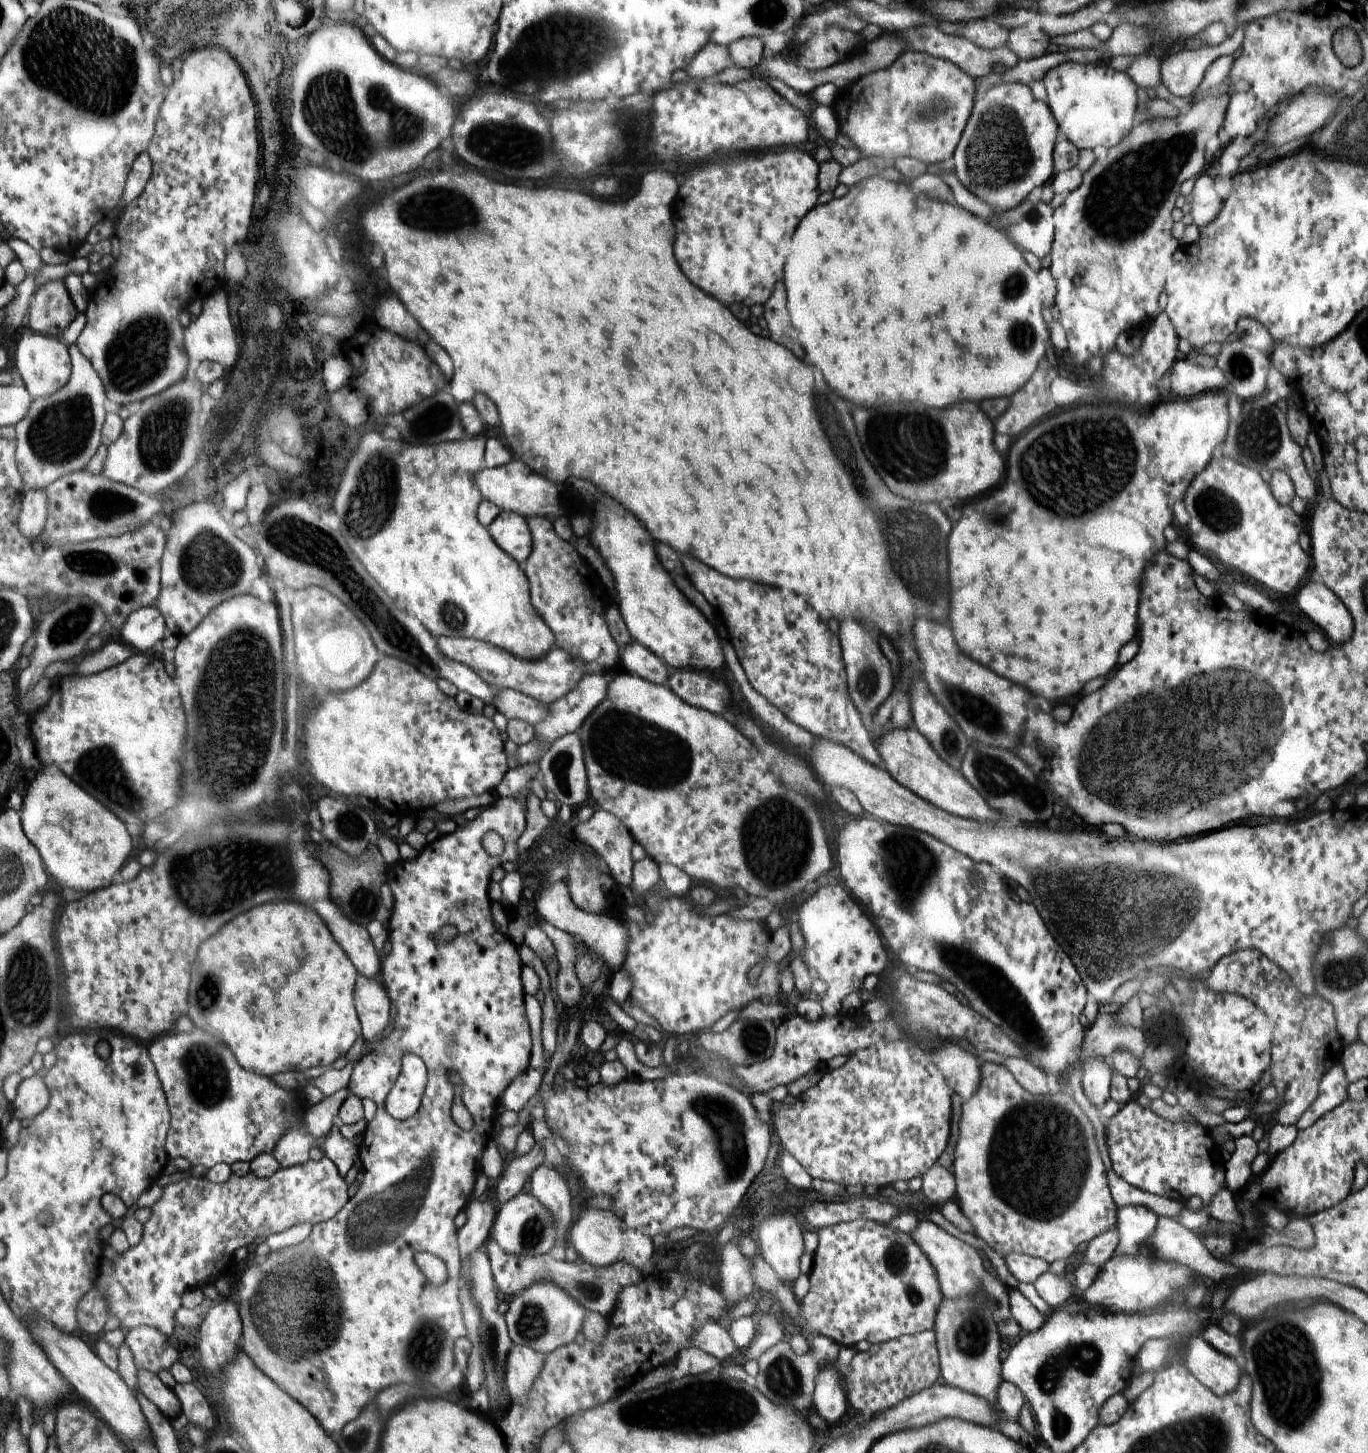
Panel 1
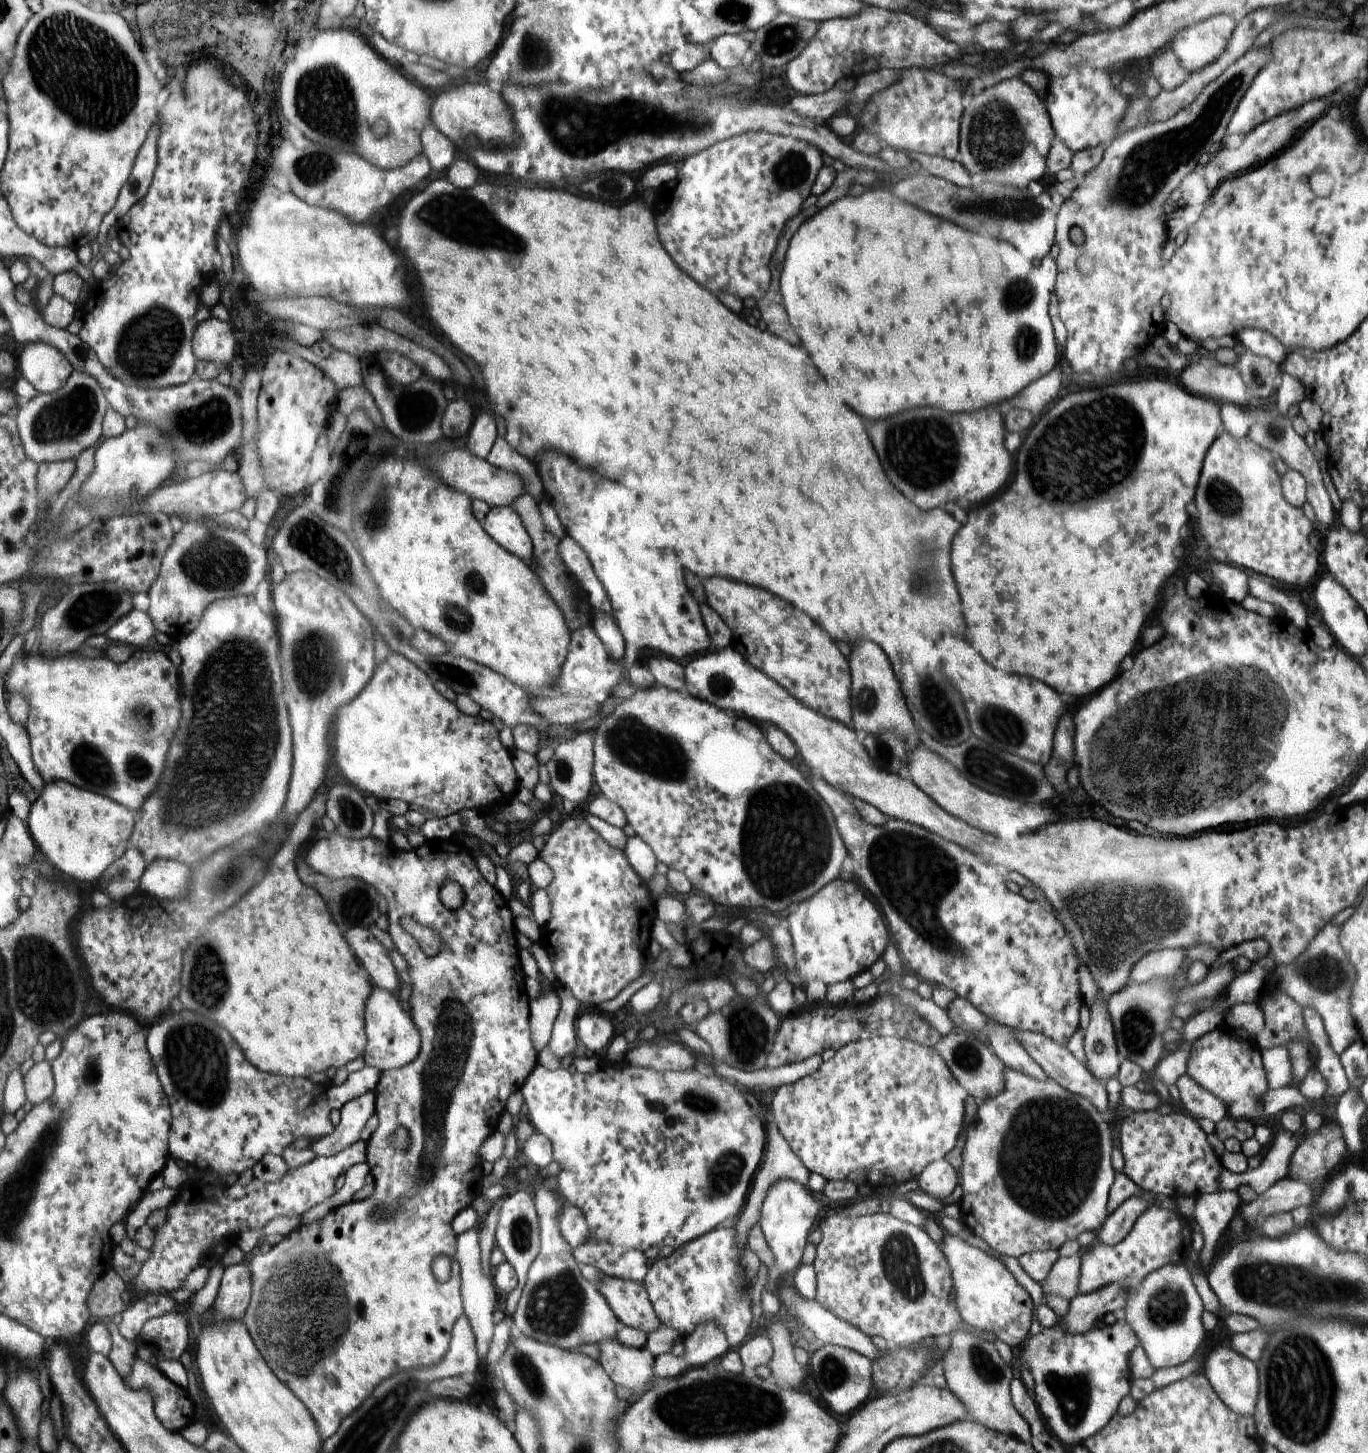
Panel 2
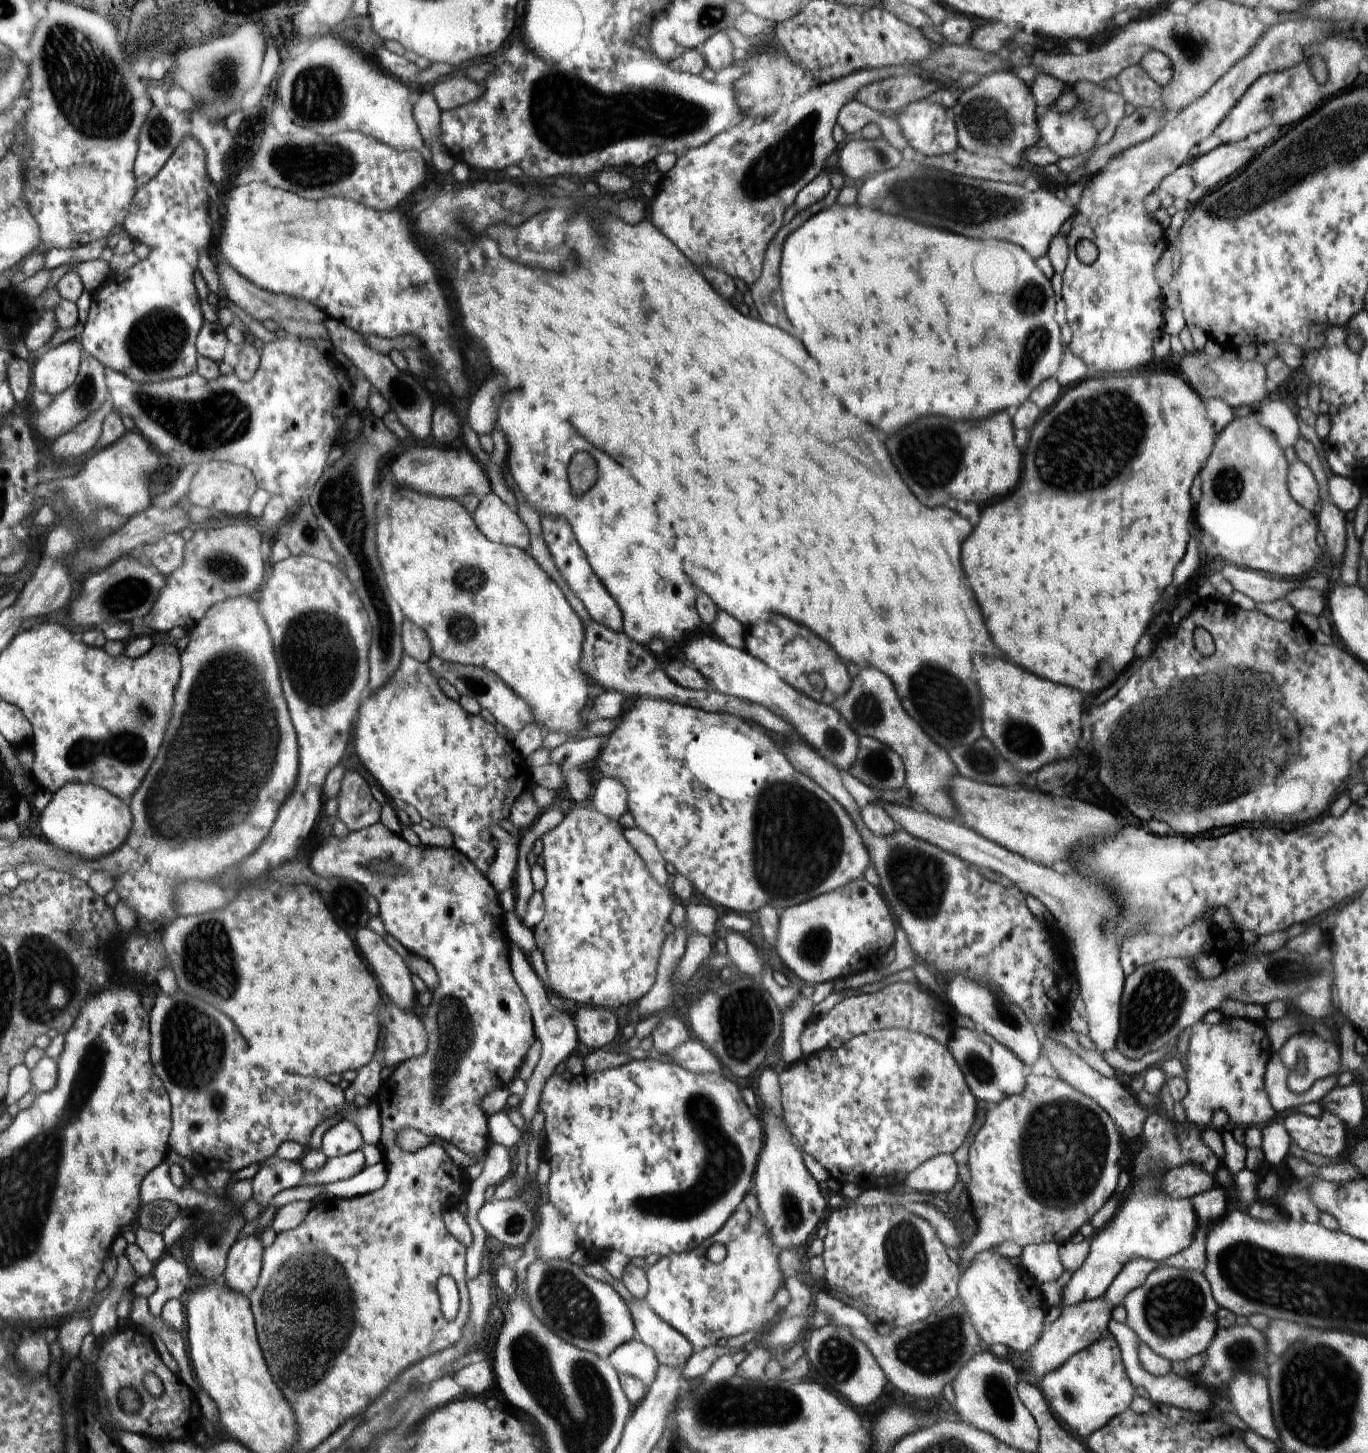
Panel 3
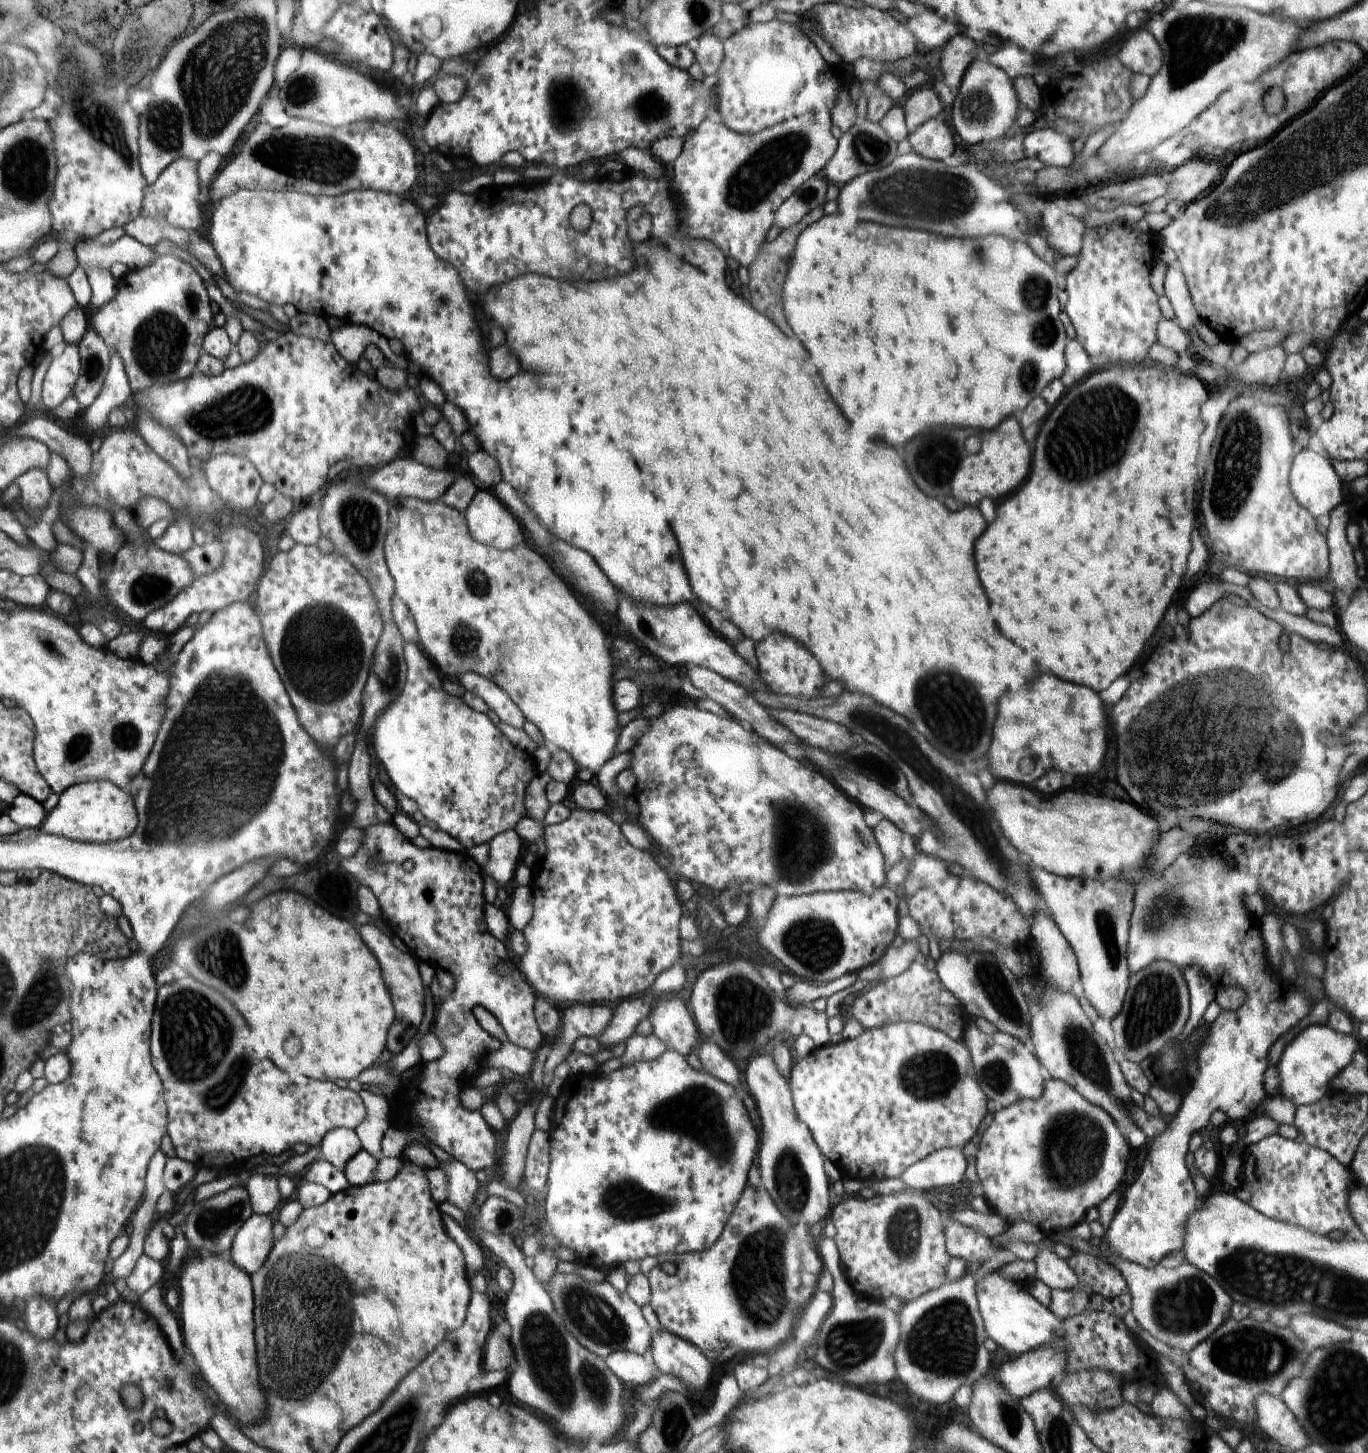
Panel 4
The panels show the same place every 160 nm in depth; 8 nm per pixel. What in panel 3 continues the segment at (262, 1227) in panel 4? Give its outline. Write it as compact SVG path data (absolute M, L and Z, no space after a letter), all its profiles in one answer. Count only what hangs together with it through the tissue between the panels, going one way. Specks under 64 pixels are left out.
M258 1236L237 1240L228 1251L225 1272L222 1274L227 1286L248 1297L259 1282L263 1254Z

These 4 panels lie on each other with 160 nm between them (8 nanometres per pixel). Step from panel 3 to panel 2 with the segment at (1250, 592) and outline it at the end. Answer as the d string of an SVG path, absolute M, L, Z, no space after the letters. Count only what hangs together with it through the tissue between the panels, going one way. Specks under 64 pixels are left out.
M1220 557L1217 562L1210 566L1215 580L1220 582L1225 596L1234 602L1242 602L1248 596L1248 578L1247 574L1232 566L1230 563L1225 562Z

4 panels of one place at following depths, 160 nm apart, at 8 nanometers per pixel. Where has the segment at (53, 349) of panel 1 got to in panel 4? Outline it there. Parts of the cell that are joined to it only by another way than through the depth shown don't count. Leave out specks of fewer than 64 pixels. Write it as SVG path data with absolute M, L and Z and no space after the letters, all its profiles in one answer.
M67 344L60 356L52 359L42 383L42 402L53 411L70 397L82 369L78 345Z

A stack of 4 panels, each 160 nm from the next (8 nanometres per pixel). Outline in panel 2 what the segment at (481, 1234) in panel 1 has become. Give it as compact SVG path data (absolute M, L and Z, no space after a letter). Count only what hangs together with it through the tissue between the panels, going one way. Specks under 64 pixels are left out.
M478 1224L458 1236L456 1261L461 1267L462 1274L462 1296L463 1306L465 1307L463 1314L466 1314L468 1322L470 1322L470 1328L472 1328L472 1332L474 1332L478 1360L482 1363L482 1360L484 1360L489 1352L489 1345L493 1338L493 1329L495 1326L493 1322L493 1314L495 1313L496 1289L494 1288L492 1277L484 1276L484 1272L482 1272L480 1237L477 1226Z

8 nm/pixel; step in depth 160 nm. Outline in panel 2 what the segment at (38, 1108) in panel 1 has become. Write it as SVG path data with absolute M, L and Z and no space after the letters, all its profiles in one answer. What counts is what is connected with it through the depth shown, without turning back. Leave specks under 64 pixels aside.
M48 1060L35 1063L24 1076L27 1105L42 1104L55 1093L55 1076Z

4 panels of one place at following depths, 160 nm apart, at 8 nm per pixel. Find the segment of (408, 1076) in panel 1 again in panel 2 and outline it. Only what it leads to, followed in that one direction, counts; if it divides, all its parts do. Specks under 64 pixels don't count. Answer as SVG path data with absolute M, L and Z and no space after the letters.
M376 988L372 1000L367 1004L367 1053L364 1054L364 1063L380 1070L398 1069L412 1063L420 1052L420 1032L412 1022L412 1016L406 1012L400 1000L393 994Z

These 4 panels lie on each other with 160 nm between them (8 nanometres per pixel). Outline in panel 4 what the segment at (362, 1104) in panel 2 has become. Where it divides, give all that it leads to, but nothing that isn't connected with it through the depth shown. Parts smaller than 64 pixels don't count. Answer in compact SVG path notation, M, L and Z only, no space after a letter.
M340 1127L326 1134L320 1148L320 1156L342 1171L348 1160L361 1149L361 1142L354 1130Z

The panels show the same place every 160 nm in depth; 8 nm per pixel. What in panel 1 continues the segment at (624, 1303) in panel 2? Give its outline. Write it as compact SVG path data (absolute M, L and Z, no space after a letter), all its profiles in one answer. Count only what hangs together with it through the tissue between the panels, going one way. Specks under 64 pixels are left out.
M489 1238L485 1245L491 1264L494 1288L498 1291L502 1290L508 1296L516 1296L536 1283L556 1283L561 1291L570 1295L576 1302L580 1302L588 1312L594 1311L606 1318L614 1314L614 1310L618 1306L620 1290L625 1286L642 1282L644 1277L643 1272L629 1262L618 1261L609 1267L599 1267L586 1261L556 1260L549 1253L538 1256L508 1253L492 1238Z

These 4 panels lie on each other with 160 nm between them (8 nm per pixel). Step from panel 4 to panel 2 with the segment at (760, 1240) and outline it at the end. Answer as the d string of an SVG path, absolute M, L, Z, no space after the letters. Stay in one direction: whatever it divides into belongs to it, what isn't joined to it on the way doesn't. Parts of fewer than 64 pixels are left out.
M730 1223L729 1226L712 1230L711 1233L688 1242L680 1249L674 1249L668 1258L661 1258L650 1266L643 1286L662 1325L678 1330L684 1337L685 1334L690 1334L702 1326L704 1322L714 1322L718 1328L722 1328L731 1349L738 1350L744 1344L746 1334L750 1330L748 1322L754 1320L750 1300L744 1294L744 1289L748 1289L753 1283L752 1278L744 1274L744 1250L740 1250L739 1244L739 1231L736 1230L734 1223Z

